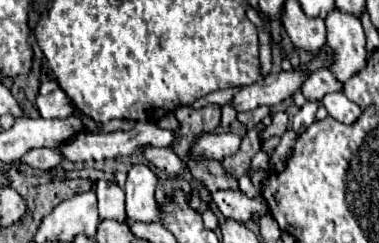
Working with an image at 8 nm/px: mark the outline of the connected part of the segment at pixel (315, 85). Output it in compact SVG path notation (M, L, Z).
M320 69L306 79L306 83L302 85L302 93L308 101L320 101L328 93L342 91L342 87L344 85L334 77L330 69Z

